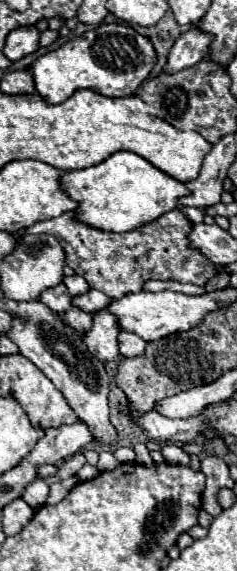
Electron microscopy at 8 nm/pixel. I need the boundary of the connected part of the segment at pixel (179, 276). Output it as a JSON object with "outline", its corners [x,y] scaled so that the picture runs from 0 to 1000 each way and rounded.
{"outline":[[[730,366],[637,391],[612,391],[595,398],[595,408],[586,401],[519,412],[401,405],[392,398],[350,398],[350,391],[316,391],[316,384],[300,384],[300,373],[266,373],[257,380],[165,387],[114,405],[207,408],[257,422],[257,433],[274,436],[283,447],[283,464],[325,482],[359,485],[376,503],[392,503],[367,513],[308,520],[308,531],[325,538],[350,538],[350,545],[426,545],[468,531],[468,520],[511,524],[527,513],[595,510],[612,492],[629,489],[679,489],[679,492],[738,489],[764,496],[865,499],[890,485],[907,485],[916,464],[890,461],[840,436],[814,436],[797,429],[789,408],[806,408],[806,401],[814,391],[764,373],[764,366]]]}

